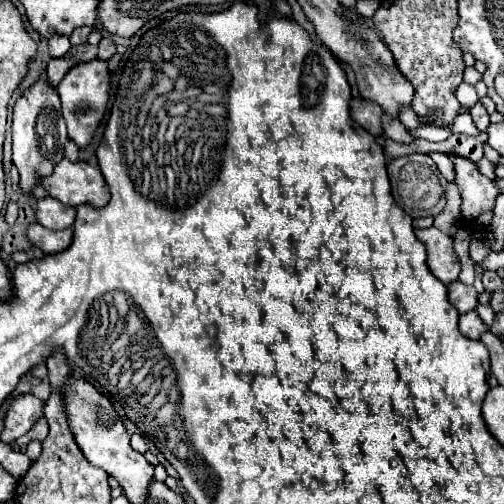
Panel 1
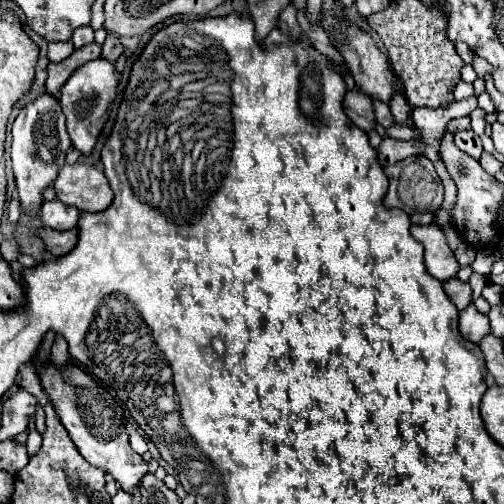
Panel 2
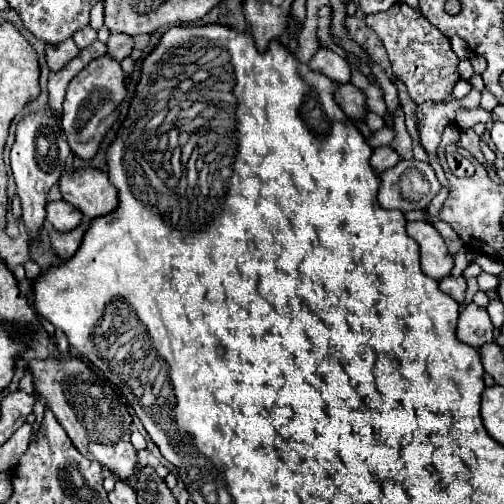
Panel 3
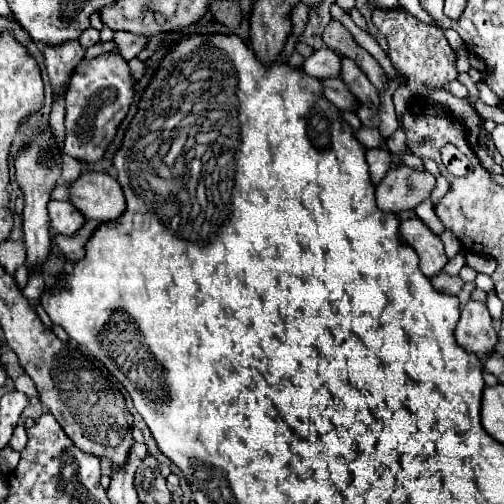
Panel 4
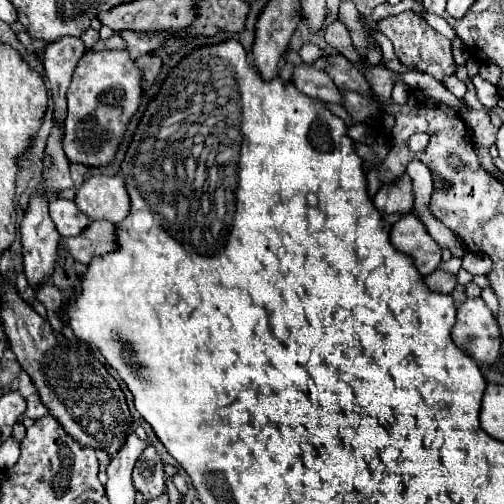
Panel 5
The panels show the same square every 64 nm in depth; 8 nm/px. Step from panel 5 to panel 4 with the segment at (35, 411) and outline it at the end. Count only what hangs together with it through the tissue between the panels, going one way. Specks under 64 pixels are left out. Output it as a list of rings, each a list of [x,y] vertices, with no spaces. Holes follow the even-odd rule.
[[[37,396],[30,399],[29,405],[23,412],[22,418],[25,420],[27,418],[32,418],[37,420],[42,414],[42,403]]]

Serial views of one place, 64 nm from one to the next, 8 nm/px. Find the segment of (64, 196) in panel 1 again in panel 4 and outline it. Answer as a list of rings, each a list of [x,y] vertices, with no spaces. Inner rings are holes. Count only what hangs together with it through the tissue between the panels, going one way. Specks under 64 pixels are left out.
[[[104,172],[82,174],[70,186],[70,202],[88,218],[98,222],[116,220],[126,210],[126,198],[118,180]]]

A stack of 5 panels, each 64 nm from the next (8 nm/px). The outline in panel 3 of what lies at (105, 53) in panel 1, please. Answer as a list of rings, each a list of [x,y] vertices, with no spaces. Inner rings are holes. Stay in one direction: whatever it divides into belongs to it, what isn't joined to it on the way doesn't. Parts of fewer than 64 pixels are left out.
[[[110,34],[106,44],[108,44],[108,54],[118,62],[128,58],[134,50],[134,38],[128,34]]]

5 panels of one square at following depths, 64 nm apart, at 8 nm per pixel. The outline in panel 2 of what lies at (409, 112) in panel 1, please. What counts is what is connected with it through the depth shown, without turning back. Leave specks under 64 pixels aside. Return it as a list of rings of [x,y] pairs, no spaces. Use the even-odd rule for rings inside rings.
[[[394,94],[394,96],[390,98],[388,106],[390,106],[390,112],[392,112],[392,116],[394,116],[394,122],[406,124],[406,118],[408,118],[408,112],[410,112],[410,106],[408,106],[406,98],[404,98],[402,94]]]

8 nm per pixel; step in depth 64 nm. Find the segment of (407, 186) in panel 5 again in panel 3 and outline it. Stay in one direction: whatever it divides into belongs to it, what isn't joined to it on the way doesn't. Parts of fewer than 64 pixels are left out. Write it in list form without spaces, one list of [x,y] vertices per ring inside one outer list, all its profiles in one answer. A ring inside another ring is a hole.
[[[400,160],[398,166],[394,166],[382,174],[378,202],[384,210],[402,210],[402,212],[424,210],[424,208],[428,208],[430,200],[436,196],[438,190],[440,190],[440,182],[430,164],[420,162],[420,160]],[[410,170],[416,170],[428,182],[428,194],[416,202],[410,202],[402,190],[402,174],[406,174]]]

